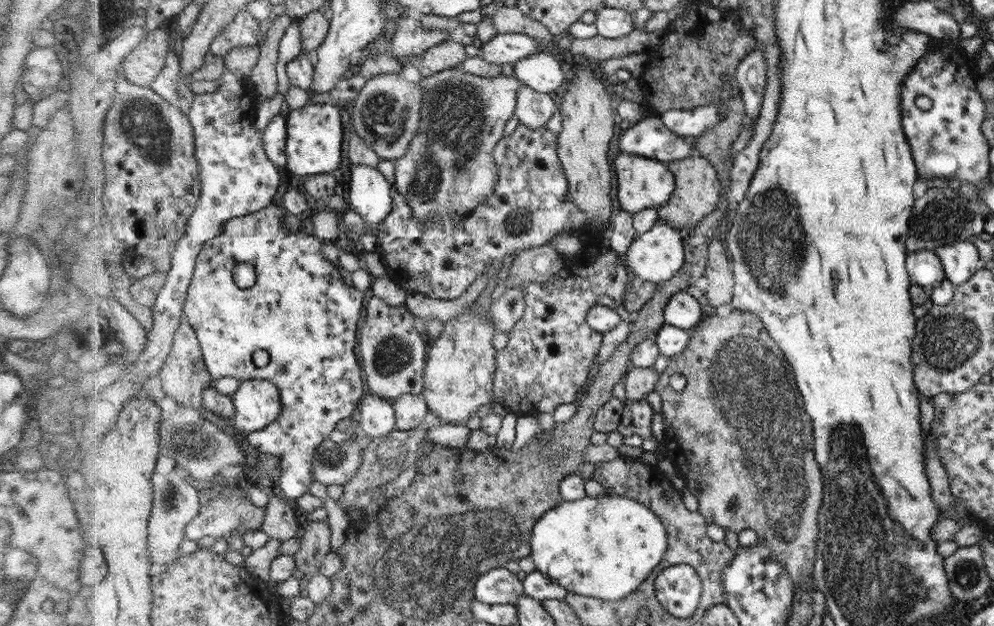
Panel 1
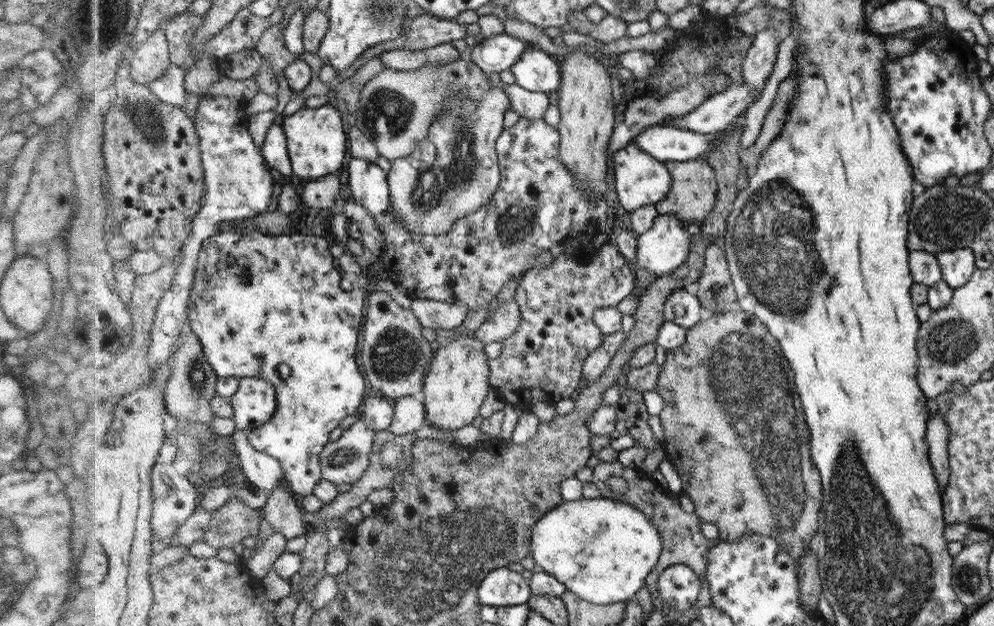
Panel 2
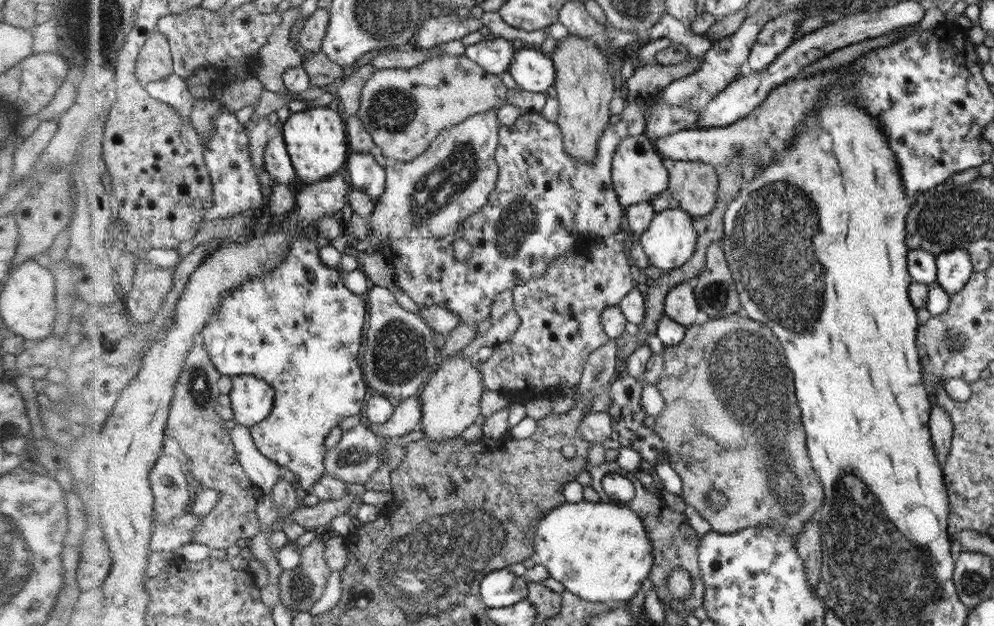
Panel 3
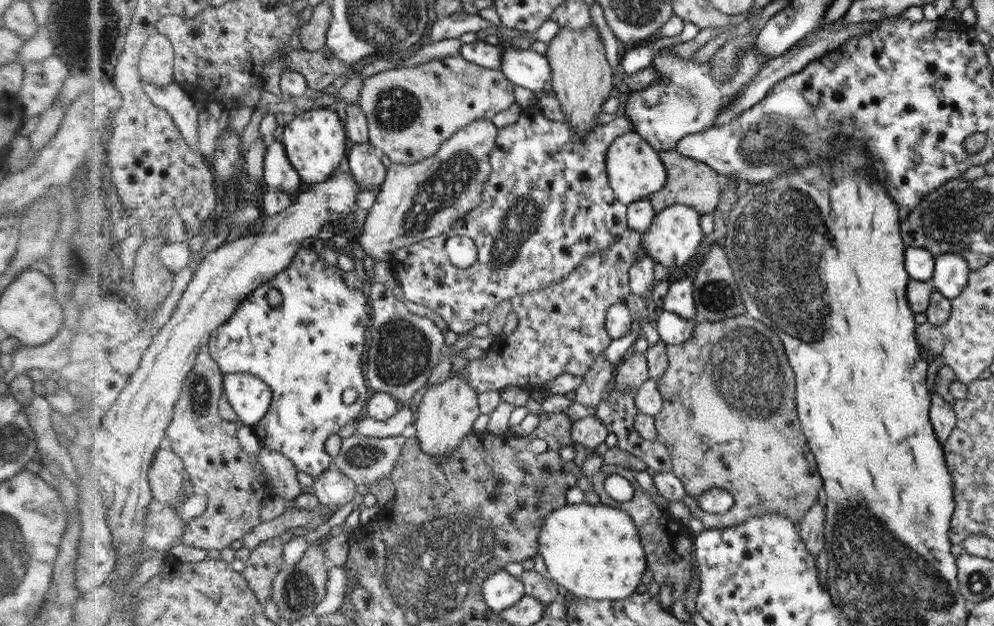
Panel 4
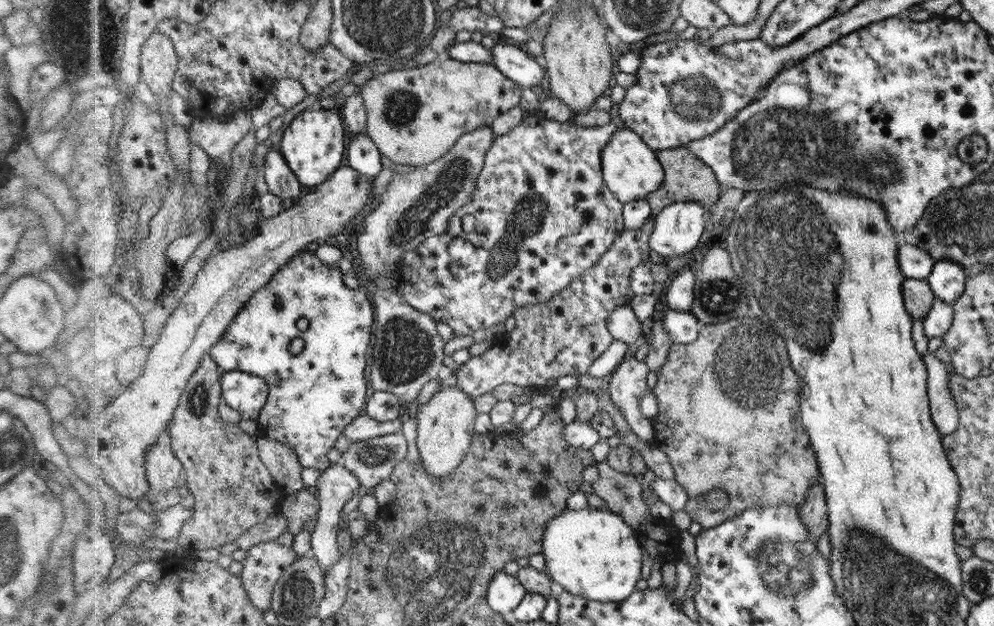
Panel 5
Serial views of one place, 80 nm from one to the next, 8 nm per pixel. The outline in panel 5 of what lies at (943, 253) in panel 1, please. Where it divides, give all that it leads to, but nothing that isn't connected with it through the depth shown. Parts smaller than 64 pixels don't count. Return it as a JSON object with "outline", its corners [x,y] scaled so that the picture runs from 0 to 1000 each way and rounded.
{"outline":[[[944,415],[941,417],[933,450],[941,478],[958,486],[969,473],[970,450],[974,450],[974,442],[962,415]]]}

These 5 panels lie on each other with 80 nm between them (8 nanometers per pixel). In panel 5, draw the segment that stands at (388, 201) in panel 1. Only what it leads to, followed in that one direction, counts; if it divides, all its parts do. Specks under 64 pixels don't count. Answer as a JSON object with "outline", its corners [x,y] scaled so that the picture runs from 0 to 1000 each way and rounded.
{"outline":[[[366,211],[354,216],[351,228],[350,265],[368,284],[377,288],[384,272],[384,244],[376,225]]]}

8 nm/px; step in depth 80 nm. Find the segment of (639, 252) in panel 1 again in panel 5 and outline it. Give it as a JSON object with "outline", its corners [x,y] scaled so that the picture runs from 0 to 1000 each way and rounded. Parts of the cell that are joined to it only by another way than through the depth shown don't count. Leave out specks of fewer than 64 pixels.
{"outline":[[[690,321],[668,331],[659,347],[657,374],[654,375],[653,391],[661,415],[671,419],[692,403],[696,403],[708,374],[710,364],[710,334],[703,323]]]}

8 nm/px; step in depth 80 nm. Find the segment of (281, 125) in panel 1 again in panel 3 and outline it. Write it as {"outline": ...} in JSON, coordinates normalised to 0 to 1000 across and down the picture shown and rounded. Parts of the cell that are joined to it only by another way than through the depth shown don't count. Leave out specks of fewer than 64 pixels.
{"outline":[[[277,204],[277,212],[269,236],[268,265],[266,268],[278,289],[278,294],[296,296],[300,284],[299,268],[291,244],[291,230],[284,204]]]}

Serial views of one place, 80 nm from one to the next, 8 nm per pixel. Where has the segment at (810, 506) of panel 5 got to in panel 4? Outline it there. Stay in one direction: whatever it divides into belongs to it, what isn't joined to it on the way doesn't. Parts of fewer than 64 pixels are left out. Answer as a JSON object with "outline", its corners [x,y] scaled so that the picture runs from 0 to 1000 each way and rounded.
{"outline":[[[825,794],[803,834],[807,863],[820,895],[823,895],[829,875],[829,835],[830,810],[828,796]]]}

